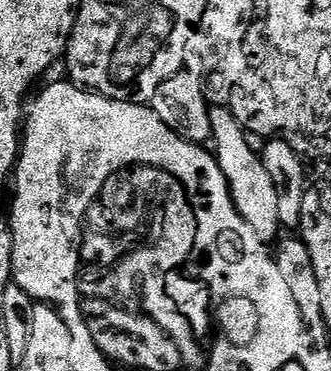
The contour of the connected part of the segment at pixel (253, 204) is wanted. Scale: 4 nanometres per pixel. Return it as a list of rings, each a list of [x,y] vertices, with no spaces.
[[[217,105],[210,109],[210,134],[213,142],[218,142],[216,158],[224,177],[230,186],[230,196],[234,202],[235,209],[252,225],[252,229],[262,238],[262,242],[270,245],[279,238],[282,222],[280,221],[280,201],[278,190],[272,181],[272,173],[264,169],[262,156],[254,152],[244,141],[245,128],[238,123],[236,117],[230,111],[229,106]]]

